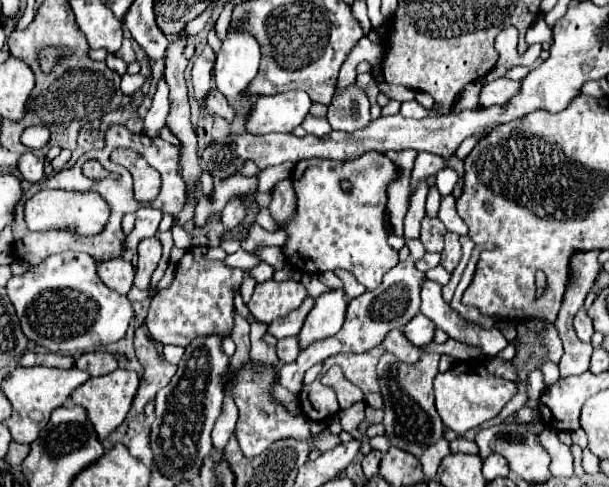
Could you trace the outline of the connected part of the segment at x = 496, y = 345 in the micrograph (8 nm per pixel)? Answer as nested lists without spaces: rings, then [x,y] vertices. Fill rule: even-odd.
[[[429,279],[423,283],[421,289],[421,313],[433,319],[435,325],[443,329],[451,339],[481,349],[485,357],[495,357],[501,349],[507,347],[507,339],[497,327],[485,329],[479,323],[465,321],[443,301],[439,283]]]

